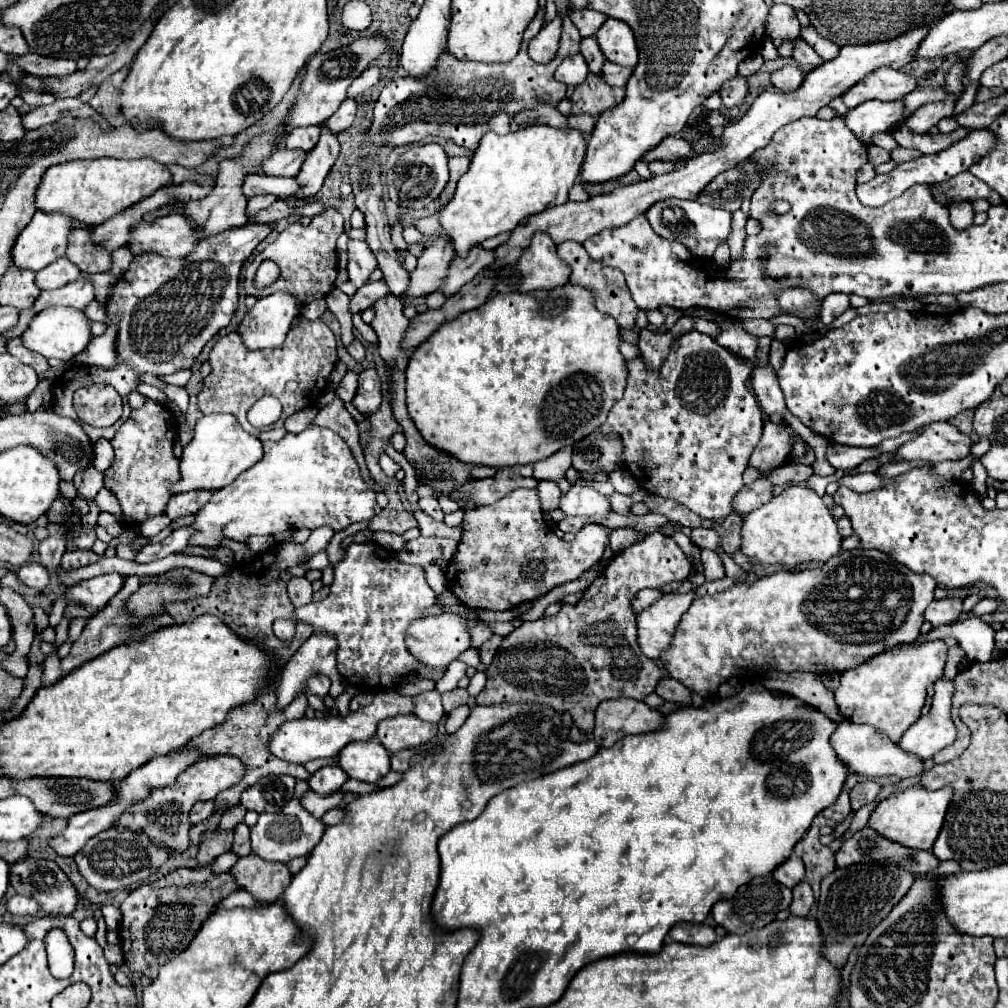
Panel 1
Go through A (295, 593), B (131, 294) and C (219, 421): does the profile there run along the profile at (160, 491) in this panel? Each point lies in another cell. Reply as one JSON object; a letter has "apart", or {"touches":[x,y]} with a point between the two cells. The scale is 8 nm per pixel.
{"A":"apart","B":{"touches":[120,425]},"C":{"touches":[178,480]}}

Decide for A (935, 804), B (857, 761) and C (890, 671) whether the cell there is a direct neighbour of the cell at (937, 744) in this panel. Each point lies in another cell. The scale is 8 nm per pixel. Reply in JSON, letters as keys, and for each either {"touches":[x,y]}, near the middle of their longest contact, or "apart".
{"A":"apart","B":{"touches":[908,753]},"C":{"touches":[906,729]}}

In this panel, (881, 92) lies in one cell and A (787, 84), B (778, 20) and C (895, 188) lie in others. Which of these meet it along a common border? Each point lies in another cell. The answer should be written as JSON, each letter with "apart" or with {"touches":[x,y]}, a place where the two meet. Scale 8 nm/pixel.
{"A":"apart","B":"apart","C":"apart"}

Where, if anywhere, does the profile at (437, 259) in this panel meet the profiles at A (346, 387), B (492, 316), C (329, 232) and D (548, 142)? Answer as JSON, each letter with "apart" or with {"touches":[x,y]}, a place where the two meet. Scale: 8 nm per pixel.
{"A":"apart","B":"apart","C":"apart","D":{"touches":[449,238]}}

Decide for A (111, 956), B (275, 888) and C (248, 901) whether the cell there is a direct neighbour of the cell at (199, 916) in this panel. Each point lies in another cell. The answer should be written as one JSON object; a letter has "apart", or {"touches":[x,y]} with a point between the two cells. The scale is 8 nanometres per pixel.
{"A":{"touches":[122,953]},"B":{"touches":[235,880]},"C":{"touches":[228,895]}}

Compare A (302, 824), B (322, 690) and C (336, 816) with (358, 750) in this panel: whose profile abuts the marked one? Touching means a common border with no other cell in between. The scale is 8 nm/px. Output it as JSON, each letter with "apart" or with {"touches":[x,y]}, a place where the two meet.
{"A":"apart","B":"apart","C":"apart"}

